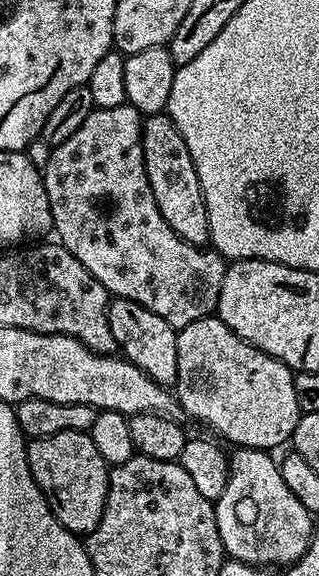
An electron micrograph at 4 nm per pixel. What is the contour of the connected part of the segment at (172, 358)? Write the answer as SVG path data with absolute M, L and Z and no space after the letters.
M113 298L109 301L109 321L111 334L115 334L115 342L120 355L130 360L147 378L162 386L173 386L179 374L179 346L177 345L178 329L173 328L155 310L147 310L147 306L139 306L139 302Z

